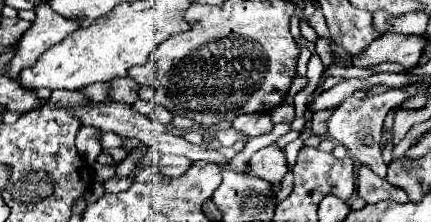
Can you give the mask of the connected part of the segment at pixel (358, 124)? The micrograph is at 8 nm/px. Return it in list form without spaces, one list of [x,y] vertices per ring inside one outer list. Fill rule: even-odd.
[[[387,91],[383,95],[373,95],[364,99],[347,97],[343,103],[339,103],[333,109],[333,115],[327,119],[327,135],[339,143],[343,143],[349,151],[349,155],[359,161],[369,165],[377,175],[387,175],[387,165],[381,155],[381,127],[387,111],[391,107],[397,107],[405,101],[405,91]]]

